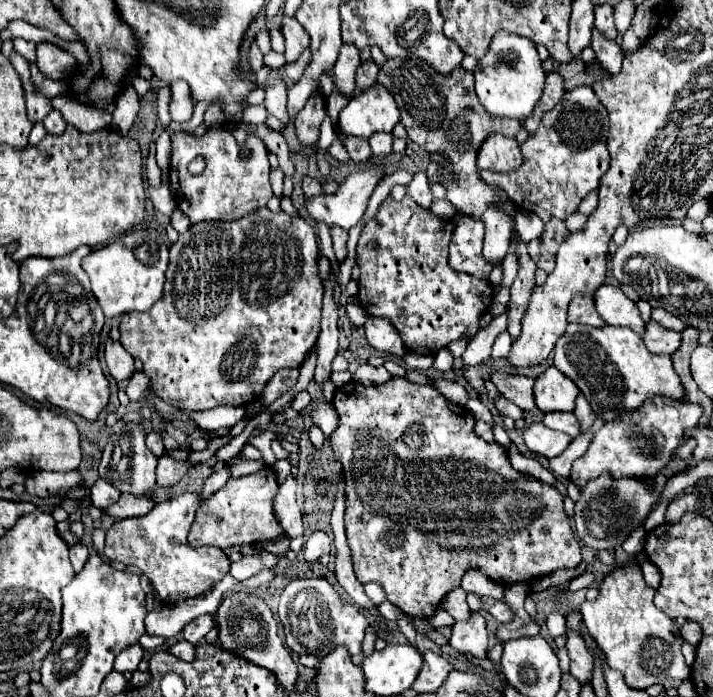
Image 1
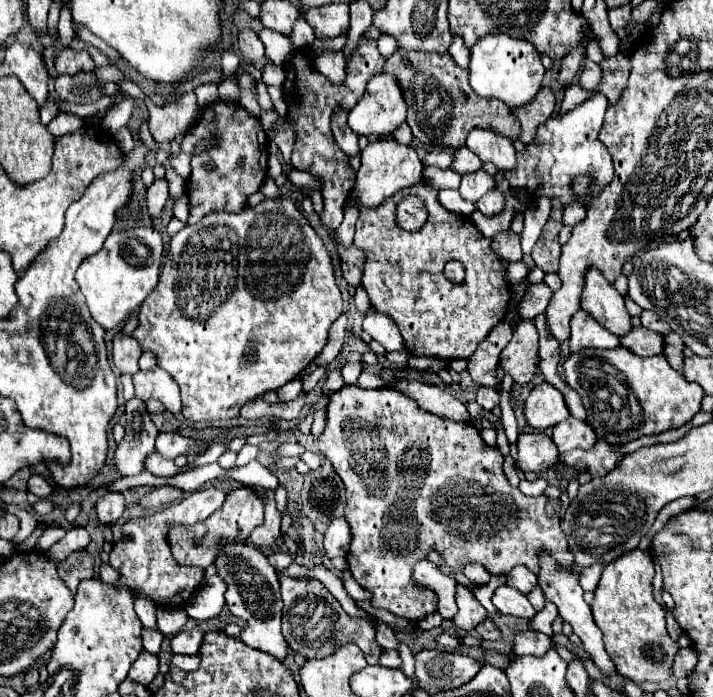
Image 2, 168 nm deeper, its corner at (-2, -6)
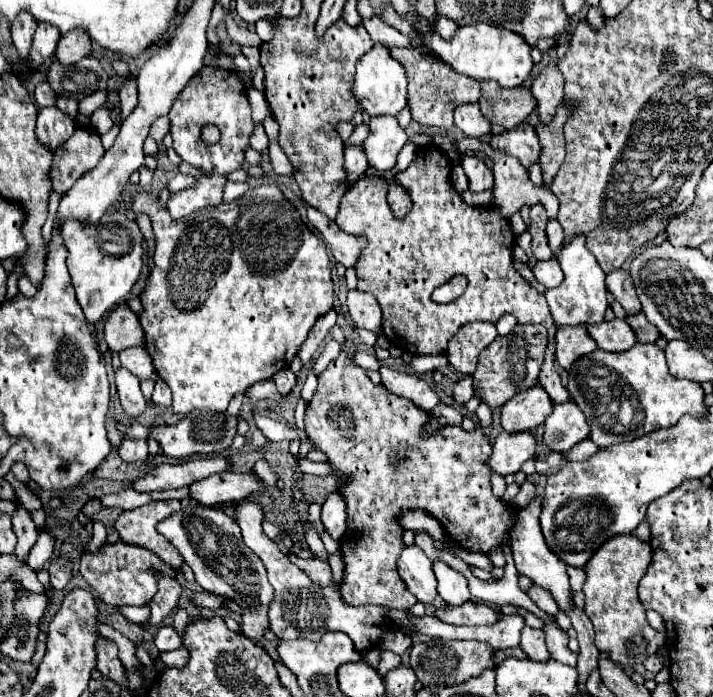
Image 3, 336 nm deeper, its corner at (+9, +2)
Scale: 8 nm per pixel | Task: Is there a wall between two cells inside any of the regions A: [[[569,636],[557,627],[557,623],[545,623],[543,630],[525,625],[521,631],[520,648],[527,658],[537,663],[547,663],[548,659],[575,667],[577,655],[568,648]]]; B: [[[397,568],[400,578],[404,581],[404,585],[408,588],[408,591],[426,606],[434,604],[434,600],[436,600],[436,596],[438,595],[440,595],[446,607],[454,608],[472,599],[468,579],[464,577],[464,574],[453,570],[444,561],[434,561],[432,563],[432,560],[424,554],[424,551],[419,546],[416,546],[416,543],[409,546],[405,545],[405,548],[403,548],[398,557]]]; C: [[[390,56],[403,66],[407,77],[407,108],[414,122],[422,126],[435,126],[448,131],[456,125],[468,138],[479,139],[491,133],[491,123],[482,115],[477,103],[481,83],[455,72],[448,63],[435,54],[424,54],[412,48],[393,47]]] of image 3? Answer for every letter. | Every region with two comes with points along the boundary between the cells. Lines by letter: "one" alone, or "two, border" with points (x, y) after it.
A: two, border (543, 630), (545, 646), (551, 658)
B: two, border (433, 563), (432, 571), (435, 576), (438, 594)
C: two, border (477, 103), (464, 103), (457, 106), (454, 109), (453, 123)

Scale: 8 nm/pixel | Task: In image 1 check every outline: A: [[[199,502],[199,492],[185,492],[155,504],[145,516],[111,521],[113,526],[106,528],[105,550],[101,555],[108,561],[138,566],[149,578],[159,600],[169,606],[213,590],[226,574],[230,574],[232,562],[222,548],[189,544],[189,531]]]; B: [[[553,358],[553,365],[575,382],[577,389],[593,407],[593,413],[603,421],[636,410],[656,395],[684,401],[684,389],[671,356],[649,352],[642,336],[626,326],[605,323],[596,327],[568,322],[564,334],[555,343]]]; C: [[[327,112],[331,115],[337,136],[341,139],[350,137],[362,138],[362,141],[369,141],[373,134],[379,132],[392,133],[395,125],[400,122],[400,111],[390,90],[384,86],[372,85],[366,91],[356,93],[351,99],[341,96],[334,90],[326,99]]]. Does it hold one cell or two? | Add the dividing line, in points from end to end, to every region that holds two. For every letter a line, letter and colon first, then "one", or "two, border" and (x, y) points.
A: one
B: one
C: two, border (348, 99), (347, 103), (338, 112), (336, 127)

